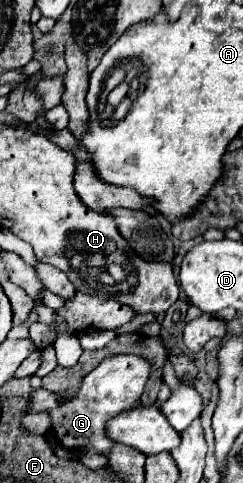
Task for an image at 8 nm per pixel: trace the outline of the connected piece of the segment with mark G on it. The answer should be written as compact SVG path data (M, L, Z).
M112 356L106 358L96 370L92 370L80 384L80 392L72 396L72 400L60 404L56 400L56 396L48 390L36 390L32 394L30 412L48 412L52 418L52 428L50 432L54 434L54 438L64 444L66 448L74 448L80 450L82 446L88 448L96 448L100 454L110 450L110 446L114 444L108 436L106 436L106 422L120 414L122 410L134 408L138 406L140 394L144 390L144 384L148 380L150 374L150 364L144 358L138 356Z

